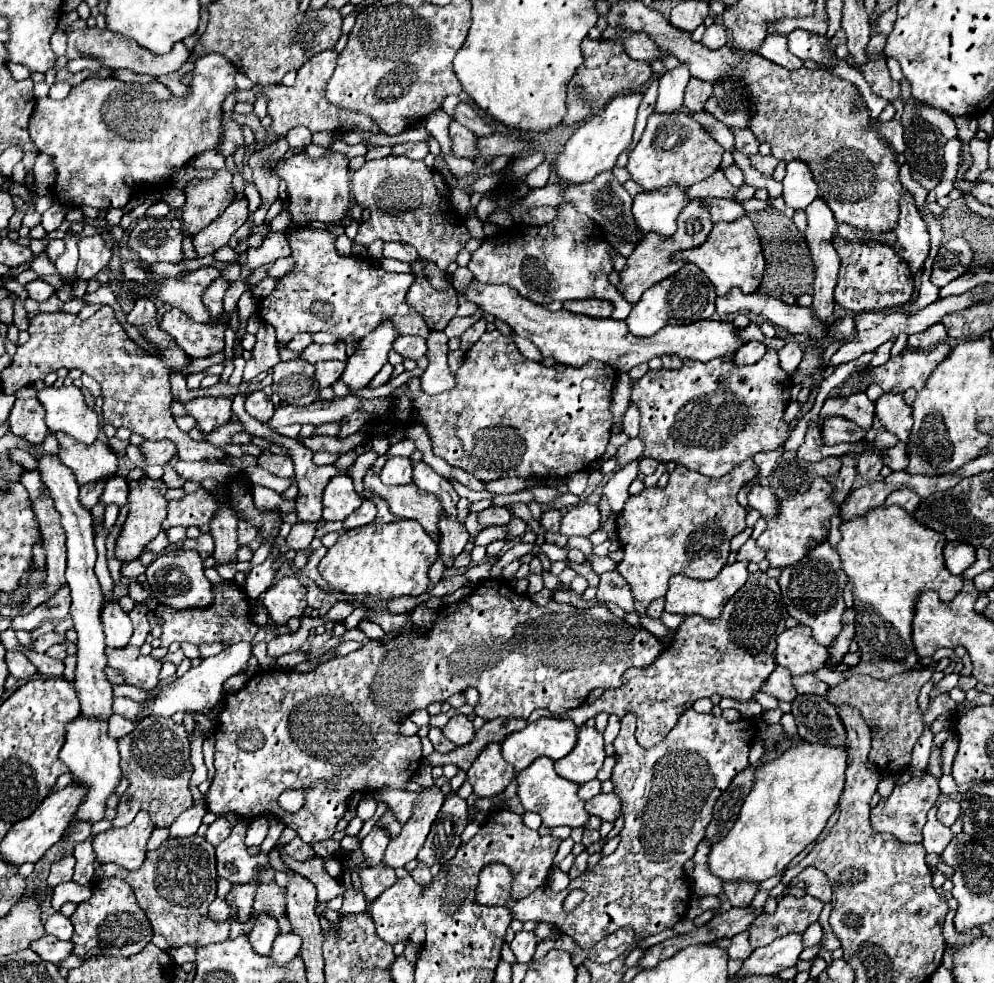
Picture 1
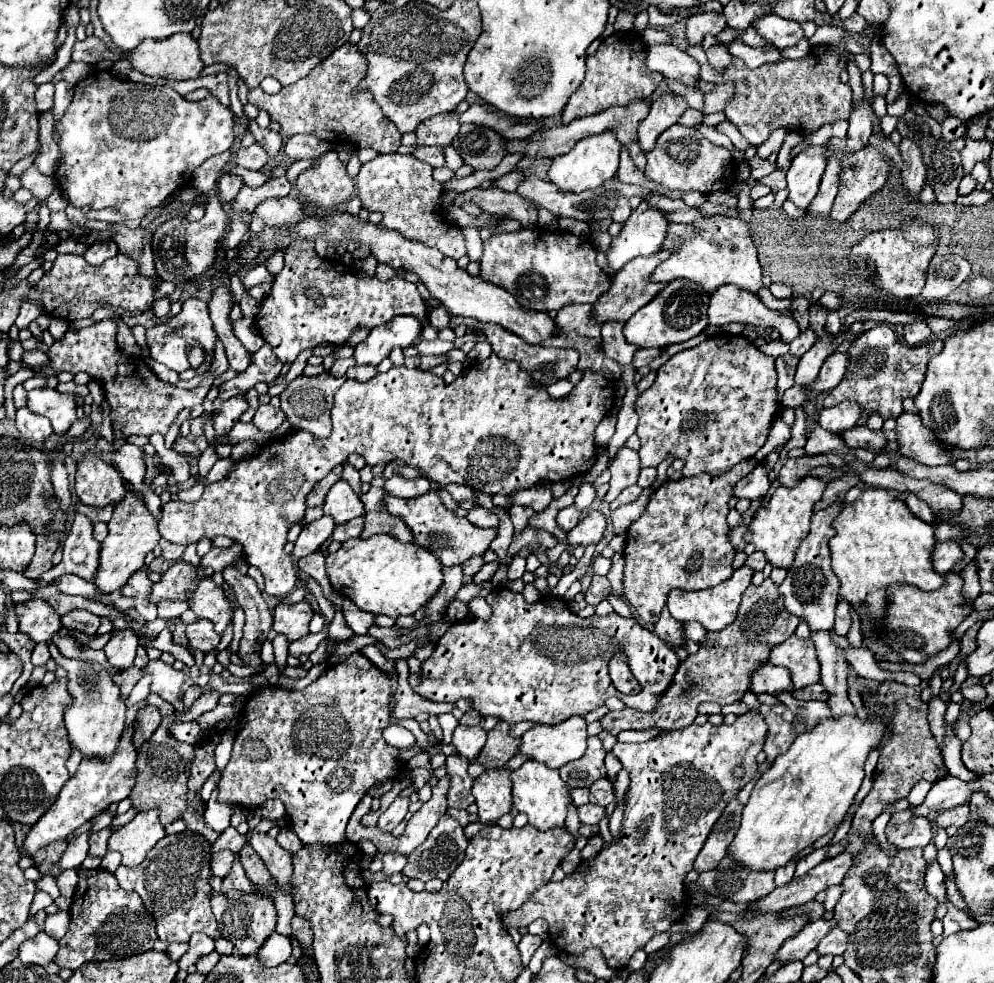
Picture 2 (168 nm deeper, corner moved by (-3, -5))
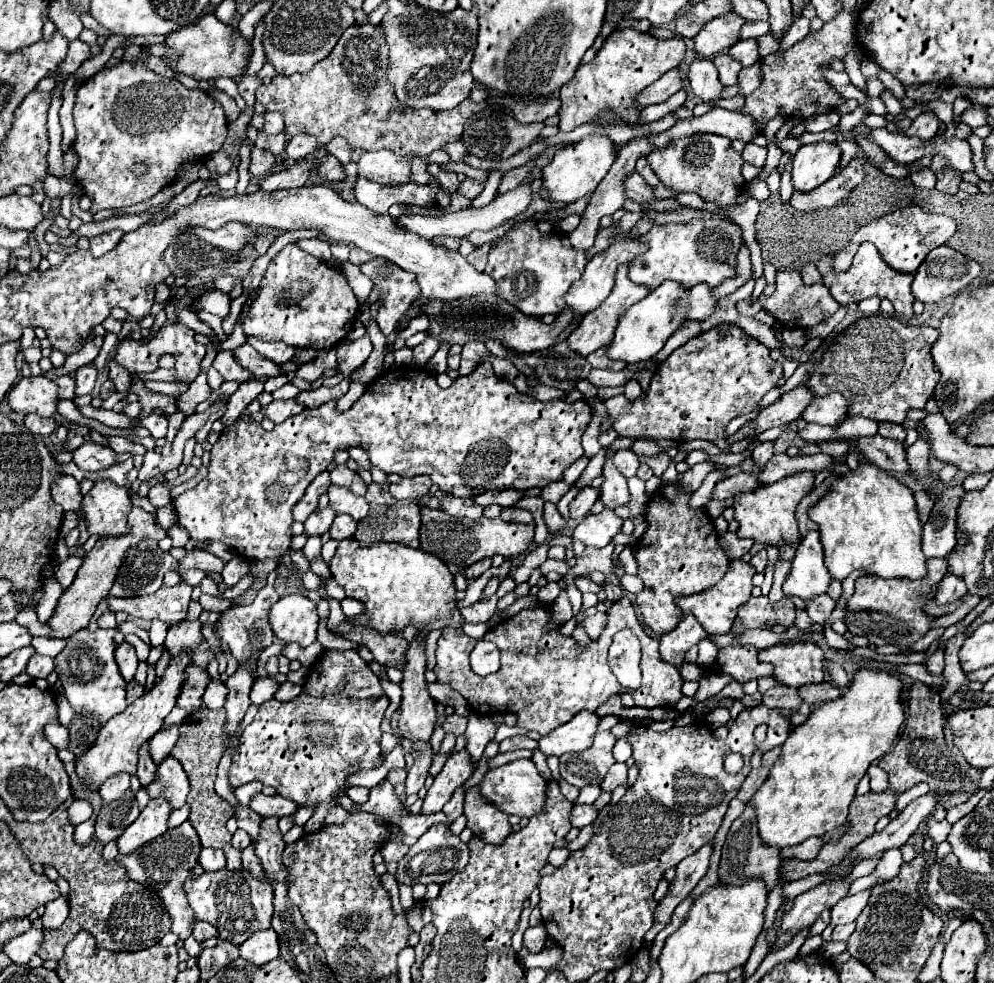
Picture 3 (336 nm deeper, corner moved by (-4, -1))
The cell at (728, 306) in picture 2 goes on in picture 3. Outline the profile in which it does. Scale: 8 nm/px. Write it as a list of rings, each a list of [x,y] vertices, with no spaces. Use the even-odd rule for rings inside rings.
[[[705,283],[689,289],[689,313],[687,319],[705,319],[717,305],[717,299],[711,297],[711,289]]]

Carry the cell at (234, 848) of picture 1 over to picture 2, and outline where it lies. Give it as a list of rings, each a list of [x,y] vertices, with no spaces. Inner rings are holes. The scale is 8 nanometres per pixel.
[[[218,851],[218,853],[212,853],[212,875],[216,877],[226,877],[232,869],[232,863],[236,859],[236,853],[234,851]]]

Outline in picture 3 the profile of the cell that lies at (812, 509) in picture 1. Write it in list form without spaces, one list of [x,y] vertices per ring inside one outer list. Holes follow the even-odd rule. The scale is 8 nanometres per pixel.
[[[799,471],[789,477],[783,477],[781,481],[773,485],[759,485],[753,491],[739,493],[735,497],[733,509],[735,509],[735,521],[739,521],[739,537],[749,537],[757,543],[767,545],[799,545],[801,533],[795,521],[795,507],[797,503],[811,491],[813,487],[813,473],[811,471]]]

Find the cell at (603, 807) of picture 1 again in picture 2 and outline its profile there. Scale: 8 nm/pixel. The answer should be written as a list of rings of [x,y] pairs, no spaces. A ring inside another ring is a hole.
[[[588,803],[588,805],[578,807],[578,817],[580,817],[580,821],[582,821],[582,823],[588,823],[588,825],[598,823],[604,815],[606,815],[606,809],[600,807],[600,805],[592,805],[592,803]]]

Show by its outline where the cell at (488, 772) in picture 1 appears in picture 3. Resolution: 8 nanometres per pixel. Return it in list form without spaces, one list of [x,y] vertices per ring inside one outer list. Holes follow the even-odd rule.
[[[471,787],[465,793],[463,815],[473,835],[485,839],[491,845],[501,845],[511,833],[509,817],[503,811],[497,811],[497,807],[493,807],[491,803],[485,803],[485,799],[477,799],[477,787]]]

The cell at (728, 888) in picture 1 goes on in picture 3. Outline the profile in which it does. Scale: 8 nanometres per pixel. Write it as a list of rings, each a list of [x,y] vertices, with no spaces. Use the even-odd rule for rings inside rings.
[[[753,803],[745,805],[745,811],[733,821],[727,841],[723,845],[723,857],[719,867],[719,881],[729,885],[741,885],[751,877],[763,877],[767,887],[773,889],[777,883],[777,867],[779,867],[779,849],[765,845],[757,831],[757,813],[753,809]]]

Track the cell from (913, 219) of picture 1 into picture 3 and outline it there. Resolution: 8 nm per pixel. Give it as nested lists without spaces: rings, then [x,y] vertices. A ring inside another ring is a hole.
[[[925,111],[917,119],[913,119],[911,127],[905,131],[909,137],[919,137],[919,139],[931,139],[933,135],[939,133],[939,119],[935,111]]]

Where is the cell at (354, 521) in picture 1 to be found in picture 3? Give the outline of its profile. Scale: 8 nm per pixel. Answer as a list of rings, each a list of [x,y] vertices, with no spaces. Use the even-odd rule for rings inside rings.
[[[337,515],[329,529],[329,535],[331,535],[331,539],[343,541],[343,539],[353,537],[355,529],[357,529],[357,521],[351,515]]]

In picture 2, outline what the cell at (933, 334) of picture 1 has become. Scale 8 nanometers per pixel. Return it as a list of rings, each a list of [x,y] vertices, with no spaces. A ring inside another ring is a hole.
[[[918,321],[918,323],[910,323],[910,325],[904,325],[904,339],[910,347],[916,347],[916,345],[922,345],[922,343],[928,343],[932,339],[932,331],[930,327],[924,323],[924,321]]]

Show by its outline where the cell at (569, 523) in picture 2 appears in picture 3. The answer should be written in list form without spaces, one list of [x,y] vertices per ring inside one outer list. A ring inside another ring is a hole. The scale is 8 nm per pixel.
[[[587,485],[587,487],[575,497],[575,501],[571,503],[571,519],[583,519],[599,497],[601,497],[601,491],[595,489],[595,487],[591,487],[591,485]]]

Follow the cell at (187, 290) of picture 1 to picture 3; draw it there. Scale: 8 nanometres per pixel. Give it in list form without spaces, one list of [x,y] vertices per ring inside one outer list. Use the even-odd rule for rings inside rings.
[[[243,345],[239,349],[235,349],[237,353],[237,361],[249,369],[255,377],[277,377],[281,375],[281,369],[277,363],[273,363],[271,359],[267,359],[265,355],[261,355],[259,351],[255,351],[251,345]]]

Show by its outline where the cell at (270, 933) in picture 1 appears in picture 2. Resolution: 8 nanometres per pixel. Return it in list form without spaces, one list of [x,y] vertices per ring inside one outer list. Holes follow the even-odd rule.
[[[242,891],[228,893],[212,893],[212,913],[220,925],[222,937],[230,939],[240,955],[254,955],[262,949],[266,939],[276,931],[276,909],[270,897],[262,895],[242,895]]]

